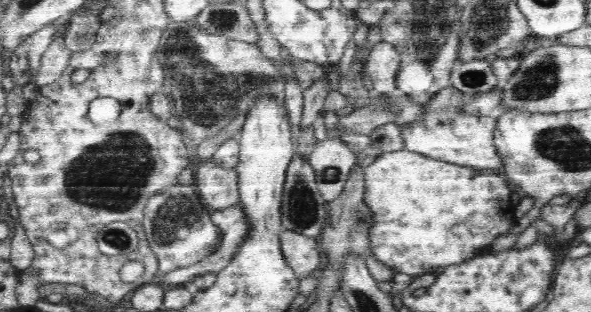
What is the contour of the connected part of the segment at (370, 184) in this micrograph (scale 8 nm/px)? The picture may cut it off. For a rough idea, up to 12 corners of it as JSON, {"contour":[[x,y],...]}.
{"contour":[[413,151],[364,168],[370,255],[467,261],[513,229],[514,187]]}

